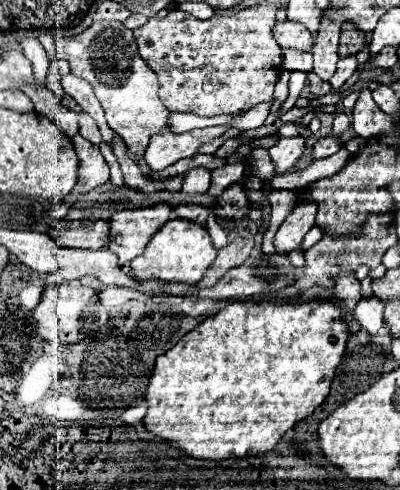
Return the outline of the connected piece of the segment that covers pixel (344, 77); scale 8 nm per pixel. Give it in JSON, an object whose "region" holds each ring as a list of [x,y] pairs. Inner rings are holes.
{"region":[[[346,57],[346,59],[340,59],[338,61],[338,71],[334,73],[334,77],[330,79],[330,85],[332,85],[332,89],[330,91],[340,91],[340,87],[354,75],[354,71],[356,71],[356,65],[358,65],[358,61],[356,61],[356,57]]]}

